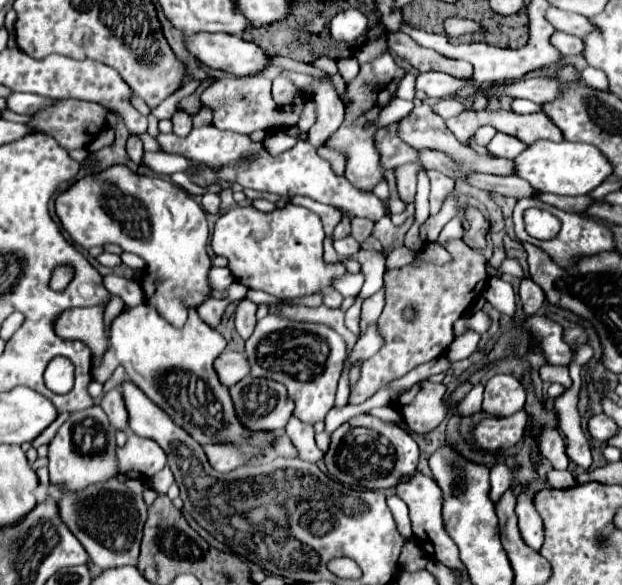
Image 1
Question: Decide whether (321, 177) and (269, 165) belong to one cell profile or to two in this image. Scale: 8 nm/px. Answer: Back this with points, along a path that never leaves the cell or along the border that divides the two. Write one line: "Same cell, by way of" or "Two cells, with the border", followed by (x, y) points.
Same cell, by way of (295, 172)

